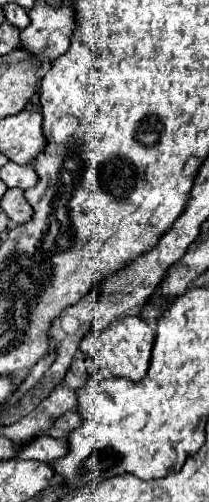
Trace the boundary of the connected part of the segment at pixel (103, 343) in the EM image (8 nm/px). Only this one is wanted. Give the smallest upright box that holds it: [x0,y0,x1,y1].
[80,317,156,383]

